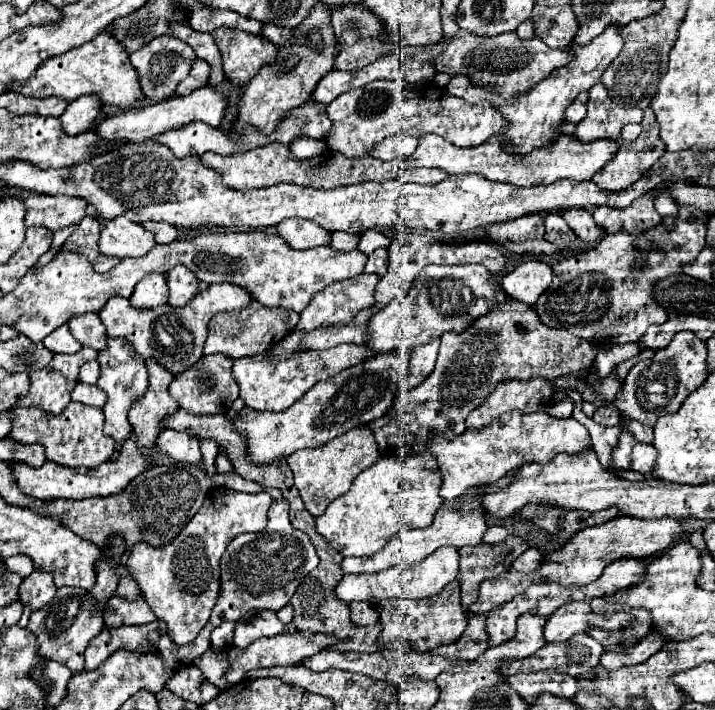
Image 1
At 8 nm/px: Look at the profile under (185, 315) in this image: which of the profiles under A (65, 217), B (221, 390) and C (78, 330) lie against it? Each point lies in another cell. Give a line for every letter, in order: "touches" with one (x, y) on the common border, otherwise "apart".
A: apart
B: touches (191, 366)
C: touches (102, 323)

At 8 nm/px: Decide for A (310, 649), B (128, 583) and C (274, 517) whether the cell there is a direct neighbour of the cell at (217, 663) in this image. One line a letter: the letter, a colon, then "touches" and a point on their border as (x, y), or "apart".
A: touches (227, 668)
B: apart
C: touches (201, 654)

